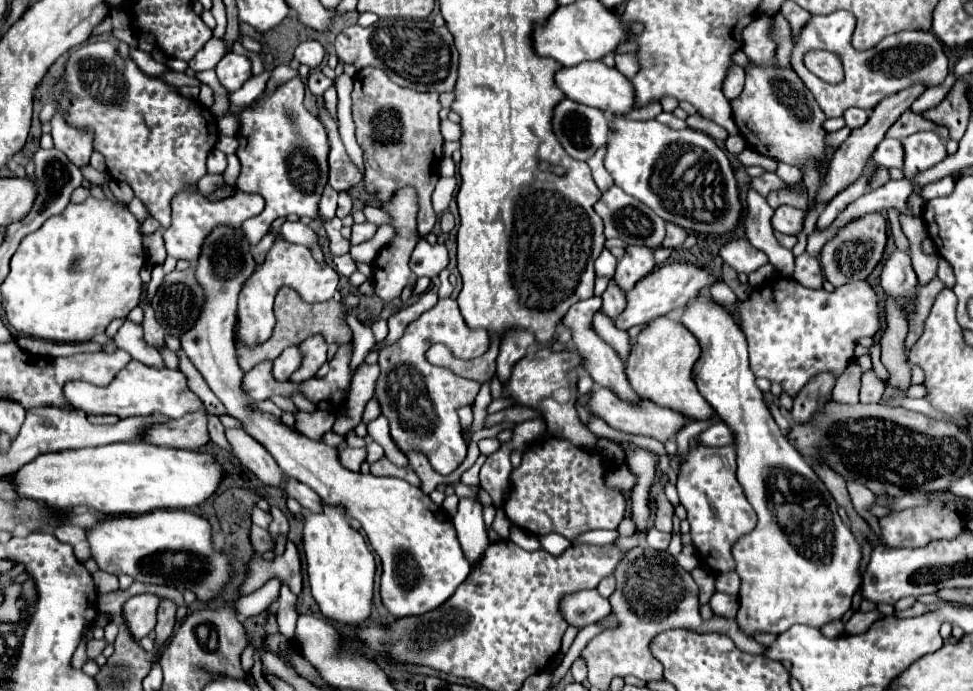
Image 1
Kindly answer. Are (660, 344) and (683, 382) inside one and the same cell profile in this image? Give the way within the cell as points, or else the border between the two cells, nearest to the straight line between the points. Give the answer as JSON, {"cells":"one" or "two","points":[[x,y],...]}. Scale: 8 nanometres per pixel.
{"cells":"one","points":[[670,364]]}

